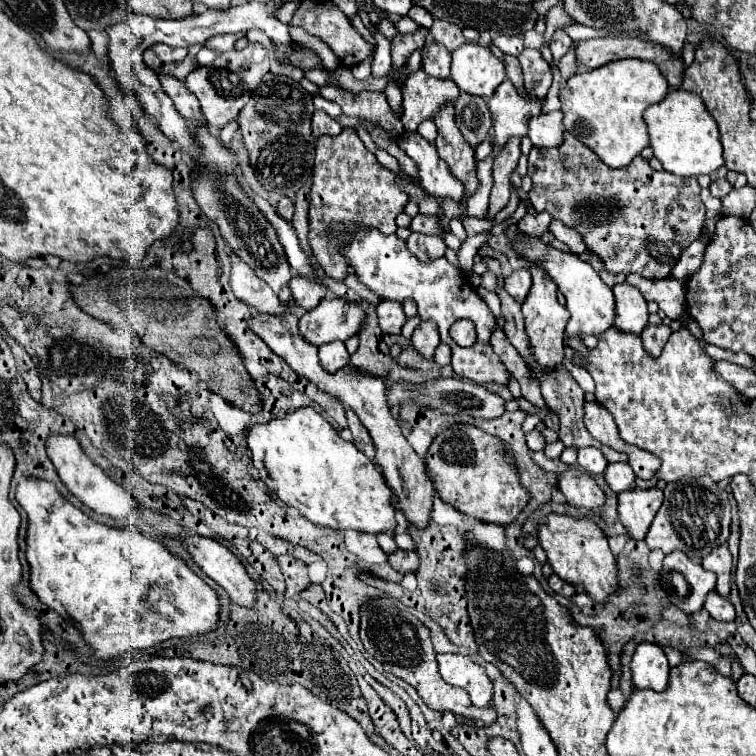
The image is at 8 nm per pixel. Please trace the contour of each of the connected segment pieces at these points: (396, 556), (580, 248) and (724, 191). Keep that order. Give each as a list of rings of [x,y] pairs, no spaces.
[[[397,550],[389,556],[389,564],[397,570],[397,572],[417,572],[419,568],[419,556],[415,552],[403,552]]]
[[[551,220],[551,224],[549,224],[549,232],[557,238],[557,240],[561,240],[561,242],[565,242],[573,252],[577,252],[577,254],[583,254],[585,250],[587,250],[587,246],[585,246],[585,242],[583,242],[583,238],[581,238],[581,234],[579,232],[575,232],[573,228],[569,228],[569,226],[565,226],[561,220]]]
[[[721,178],[721,180],[715,180],[713,184],[711,184],[711,194],[713,196],[717,196],[717,198],[723,198],[723,196],[727,196],[731,190],[733,190],[733,186],[727,182],[727,178]]]

